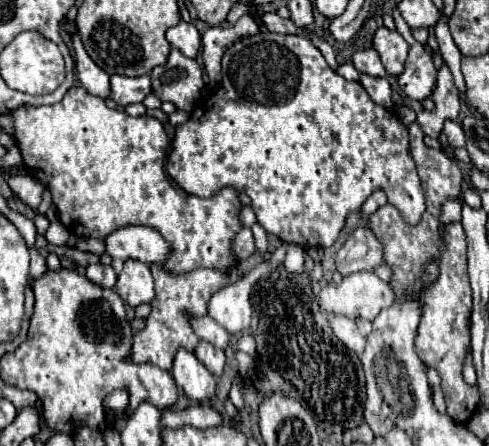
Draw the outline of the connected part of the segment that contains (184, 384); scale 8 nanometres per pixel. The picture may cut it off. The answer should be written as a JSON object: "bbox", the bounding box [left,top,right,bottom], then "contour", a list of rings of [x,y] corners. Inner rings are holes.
{"bbox":[171,350,217,402],"contour":[[[179,350],[173,362],[173,370],[171,370],[175,382],[179,384],[179,388],[185,392],[185,396],[189,400],[195,402],[203,402],[215,396],[215,388],[217,388],[217,380],[215,376],[195,358],[193,352],[187,350]]]}

